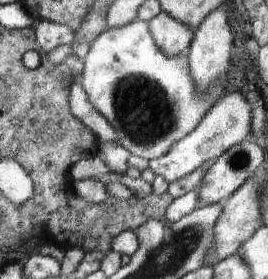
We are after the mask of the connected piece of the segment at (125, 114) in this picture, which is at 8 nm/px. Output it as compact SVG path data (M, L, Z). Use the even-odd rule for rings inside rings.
M136 20L122 28L108 29L99 34L91 43L84 68L78 81L82 84L90 104L102 114L108 124L116 130L118 142L132 155L144 160L162 158L170 152L178 140L196 130L202 118L216 106L216 98L222 94L222 88L210 88L206 94L198 94L194 80L190 76L187 54L166 56L154 42L148 21Z

